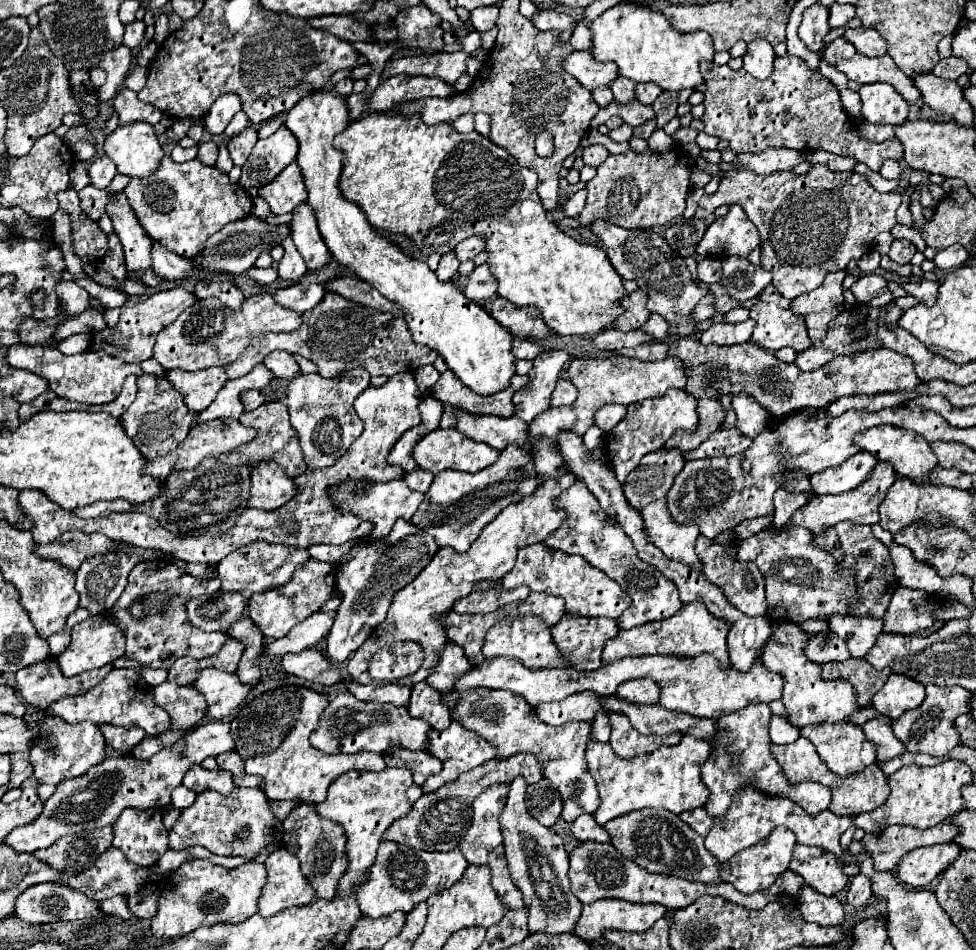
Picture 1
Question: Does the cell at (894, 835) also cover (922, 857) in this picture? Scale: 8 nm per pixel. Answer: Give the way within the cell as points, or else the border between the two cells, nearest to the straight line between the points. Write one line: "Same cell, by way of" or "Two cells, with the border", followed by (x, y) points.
Two cells, with the border (895, 874), (898, 872), (901, 860), (913, 850), (952, 842)

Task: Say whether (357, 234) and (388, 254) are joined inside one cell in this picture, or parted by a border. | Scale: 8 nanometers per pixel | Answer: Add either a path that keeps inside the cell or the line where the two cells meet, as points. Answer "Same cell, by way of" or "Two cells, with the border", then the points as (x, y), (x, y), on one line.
Same cell, by way of (373, 245)

